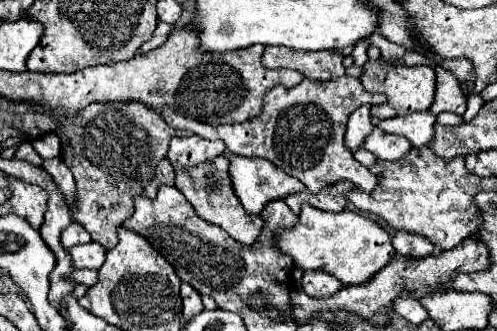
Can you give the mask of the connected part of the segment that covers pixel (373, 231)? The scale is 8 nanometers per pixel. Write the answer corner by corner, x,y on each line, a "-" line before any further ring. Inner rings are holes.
301,205
299,221
293,227
279,229
275,235
275,247
289,255
295,267
299,267
303,273
321,269
329,275
335,275
343,285
369,281
373,273
385,267
385,263
395,255
389,233
375,221
351,211
329,213
311,205

